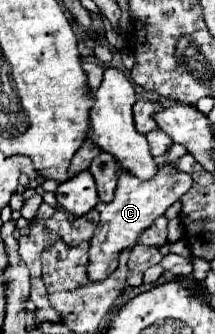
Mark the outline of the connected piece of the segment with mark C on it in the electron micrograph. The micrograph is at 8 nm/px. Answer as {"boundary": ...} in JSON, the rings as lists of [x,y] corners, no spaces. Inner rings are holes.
{"boundary":[[[174,143],[166,154],[166,164],[160,166],[158,174],[150,182],[142,182],[140,178],[134,178],[132,174],[120,172],[114,200],[110,204],[100,202],[96,206],[96,210],[100,212],[100,222],[98,222],[94,236],[90,240],[90,262],[88,262],[88,280],[90,282],[106,280],[118,268],[120,252],[136,246],[140,240],[140,234],[146,228],[150,228],[156,218],[160,218],[174,202],[180,200],[180,196],[184,196],[190,190],[190,186],[192,186],[190,174],[176,172],[170,166],[172,160],[184,156],[187,152],[184,146]]]}

